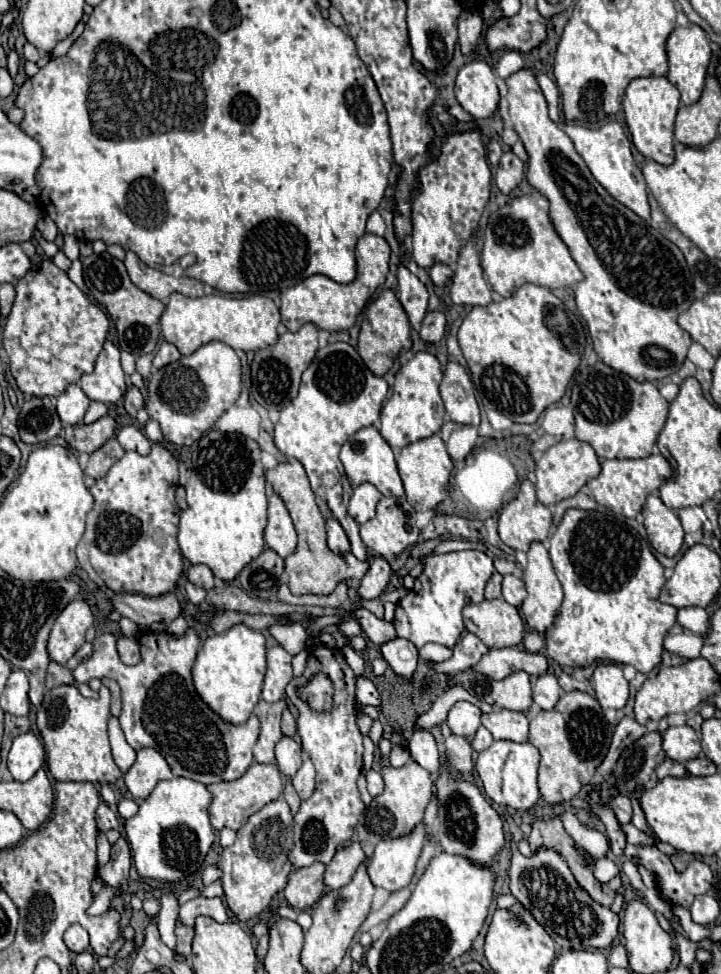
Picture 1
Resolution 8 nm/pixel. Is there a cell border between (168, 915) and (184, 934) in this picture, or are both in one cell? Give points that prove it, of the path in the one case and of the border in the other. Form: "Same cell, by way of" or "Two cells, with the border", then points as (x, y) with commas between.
Two cells, with the border (175, 950), (177, 947), (177, 937), (175, 934), (177, 922)

